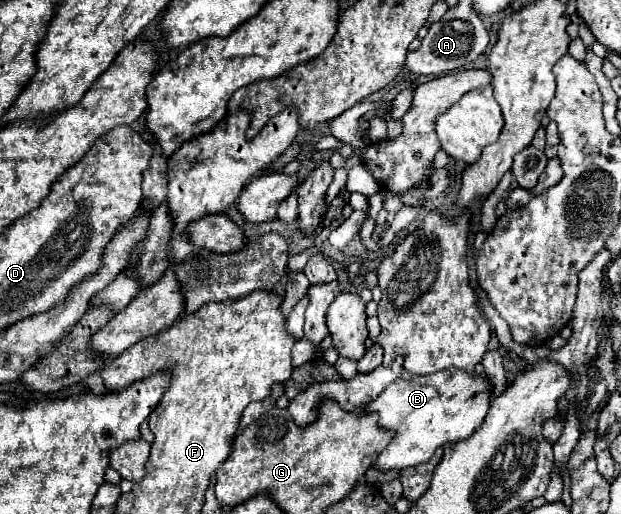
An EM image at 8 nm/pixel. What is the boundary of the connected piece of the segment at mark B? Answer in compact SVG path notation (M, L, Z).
M442 370L430 376L402 378L390 384L376 400L366 404L366 412L378 414L378 426L394 432L390 444L378 454L374 470L404 470L424 464L436 448L468 438L484 420L490 402L490 382L486 376L468 374L462 370Z

